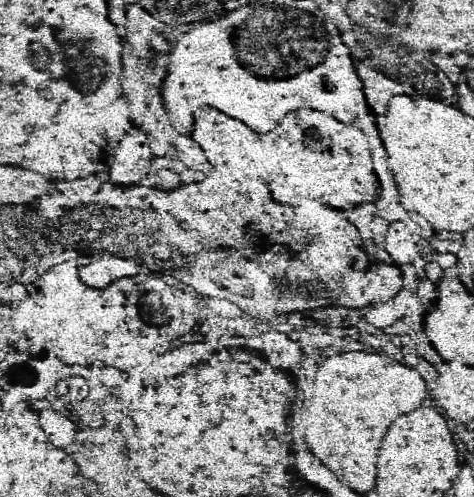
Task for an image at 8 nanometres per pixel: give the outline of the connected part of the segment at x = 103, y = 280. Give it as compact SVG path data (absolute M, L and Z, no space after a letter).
M100 251L92 257L92 263L78 269L78 279L92 289L106 289L118 277L138 275L138 263L132 257L124 257L112 251Z

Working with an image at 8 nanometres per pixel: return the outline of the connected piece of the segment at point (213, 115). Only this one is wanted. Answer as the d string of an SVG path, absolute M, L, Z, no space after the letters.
M204 107L196 115L194 123L190 125L188 137L192 141L198 141L198 145L204 149L206 159L210 161L214 171L236 181L246 181L246 179L260 181L268 185L274 201L278 203L294 203L294 205L312 203L326 209L344 211L356 205L370 203L376 197L376 189L374 189L376 173L372 169L368 143L362 139L360 133L342 129L340 125L336 125L334 121L326 119L324 115L312 109L296 109L294 113L286 113L286 117L282 117L282 121L270 133L260 135L260 133L254 133L242 121L228 117L218 109Z

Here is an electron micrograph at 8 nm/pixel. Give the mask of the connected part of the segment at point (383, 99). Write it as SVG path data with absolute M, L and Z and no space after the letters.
M354 61L354 69L356 69L358 77L360 77L362 83L364 83L366 101L368 101L368 107L372 109L374 115L384 115L390 97L404 93L404 89L402 89L400 83L396 83L396 81L380 75L380 73L374 73L374 71L366 69L366 67L364 67L362 63L358 63L358 61Z

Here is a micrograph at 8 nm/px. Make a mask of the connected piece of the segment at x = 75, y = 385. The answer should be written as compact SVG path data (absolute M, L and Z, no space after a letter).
M70 377L68 379L68 387L70 387L70 397L74 401L82 401L88 397L88 381L84 377Z

